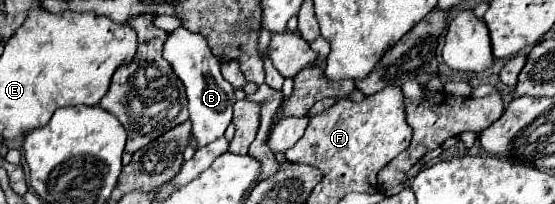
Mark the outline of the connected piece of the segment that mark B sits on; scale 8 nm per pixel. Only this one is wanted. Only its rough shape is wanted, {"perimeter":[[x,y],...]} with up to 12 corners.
{"perimeter":[[168,32],[162,56],[186,88],[198,146],[232,122],[232,84],[204,36]]}

